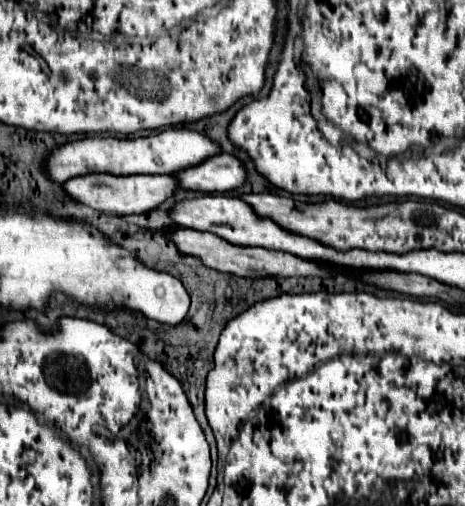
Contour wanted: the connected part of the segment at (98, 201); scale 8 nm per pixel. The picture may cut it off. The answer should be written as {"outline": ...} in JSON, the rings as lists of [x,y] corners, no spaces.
{"outline":[[[92,173],[84,177],[74,177],[72,181],[64,183],[64,191],[92,209],[112,213],[112,215],[132,215],[132,213],[150,213],[152,209],[164,205],[168,199],[174,197],[178,189],[178,179],[172,175],[108,175],[108,173]]]}

